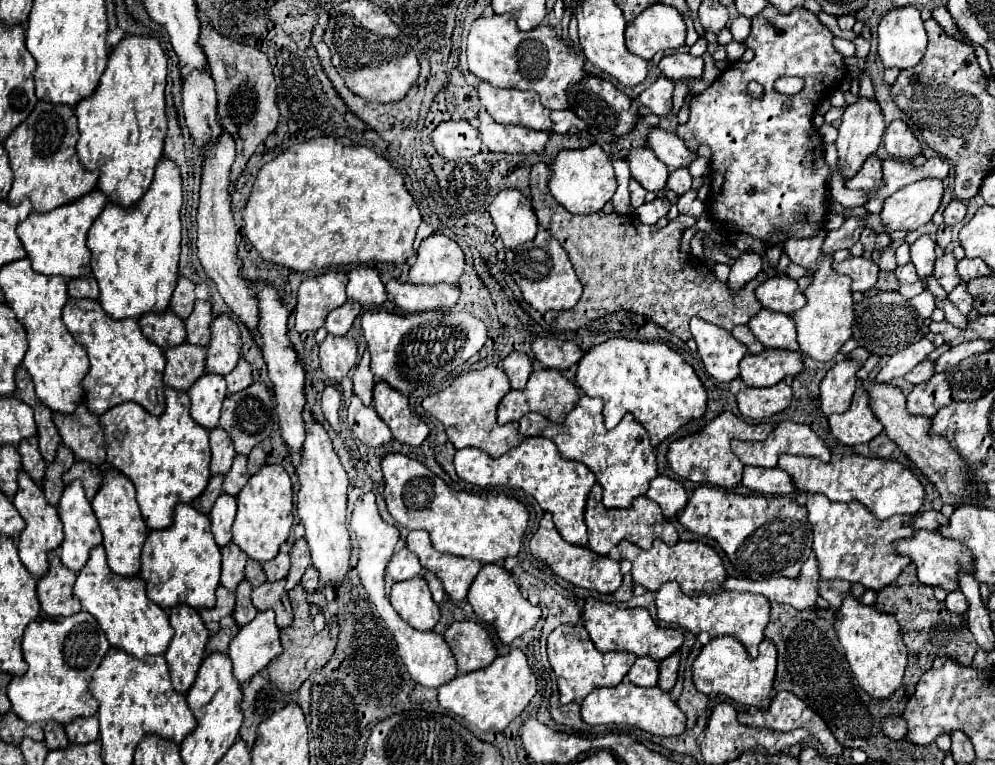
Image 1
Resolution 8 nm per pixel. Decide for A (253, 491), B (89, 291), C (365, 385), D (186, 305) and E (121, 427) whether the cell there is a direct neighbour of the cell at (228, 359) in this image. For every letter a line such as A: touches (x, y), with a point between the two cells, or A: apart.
A: apart
B: apart
C: apart
D: apart
E: apart

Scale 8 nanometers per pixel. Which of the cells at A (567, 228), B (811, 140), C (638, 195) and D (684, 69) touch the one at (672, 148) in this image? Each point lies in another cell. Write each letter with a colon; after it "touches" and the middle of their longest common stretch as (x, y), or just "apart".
A: apart
B: touches (685, 142)
C: apart
D: apart

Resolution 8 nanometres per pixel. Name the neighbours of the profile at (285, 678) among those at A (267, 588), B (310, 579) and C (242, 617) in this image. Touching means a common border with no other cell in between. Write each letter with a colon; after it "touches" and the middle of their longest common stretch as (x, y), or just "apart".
A: touches (291, 609)
B: touches (307, 591)
C: apart

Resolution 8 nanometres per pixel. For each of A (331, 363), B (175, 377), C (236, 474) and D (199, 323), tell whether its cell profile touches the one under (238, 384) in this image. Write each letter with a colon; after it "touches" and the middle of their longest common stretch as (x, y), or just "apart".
A: apart
B: apart
C: apart
D: apart

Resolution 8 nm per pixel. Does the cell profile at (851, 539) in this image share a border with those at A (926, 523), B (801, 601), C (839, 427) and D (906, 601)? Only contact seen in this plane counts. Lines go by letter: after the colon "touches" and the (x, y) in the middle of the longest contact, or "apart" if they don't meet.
A: touches (912, 523)
B: touches (818, 564)
C: apart
D: touches (895, 578)

